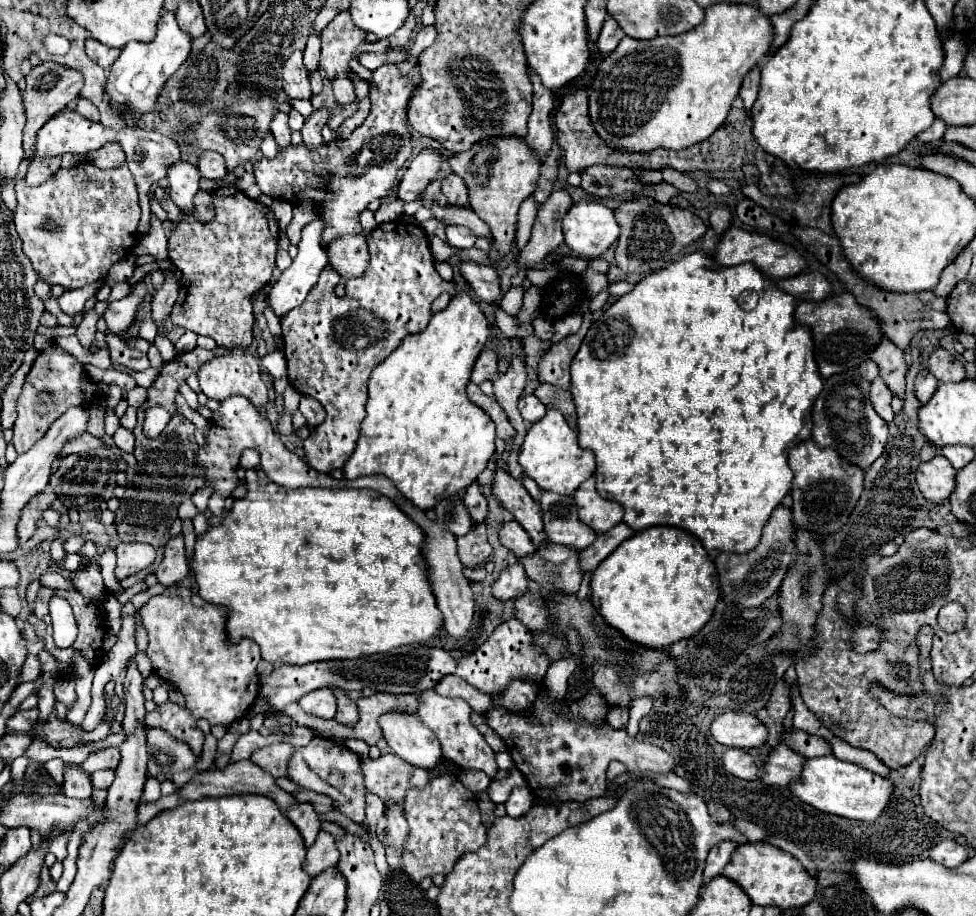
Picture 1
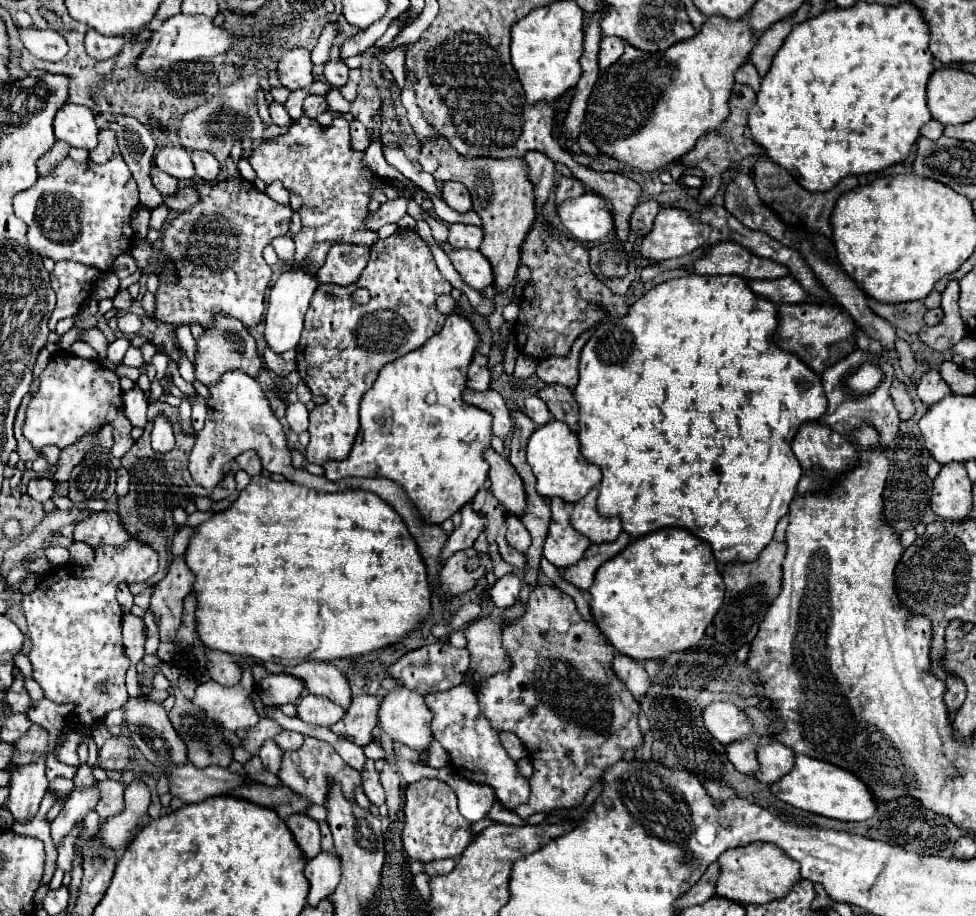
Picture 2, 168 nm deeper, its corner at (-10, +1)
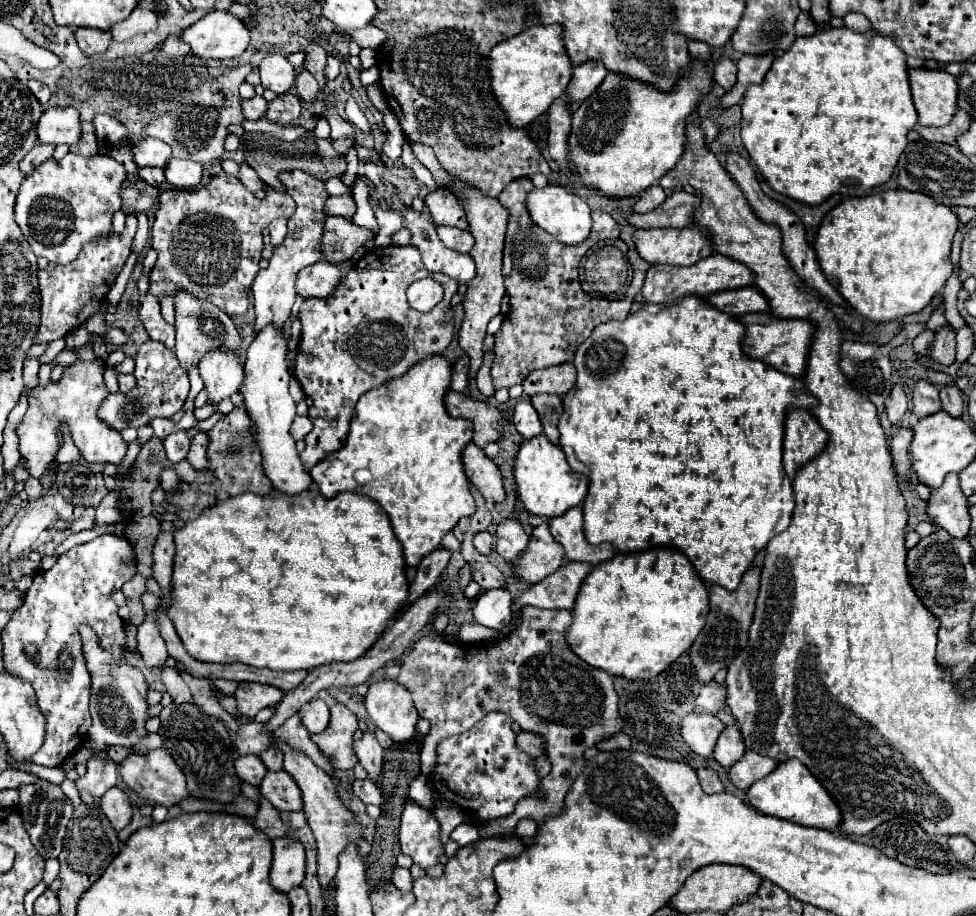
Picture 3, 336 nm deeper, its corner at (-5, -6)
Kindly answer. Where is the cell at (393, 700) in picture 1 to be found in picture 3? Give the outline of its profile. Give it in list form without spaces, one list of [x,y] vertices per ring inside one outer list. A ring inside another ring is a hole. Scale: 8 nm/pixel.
[[[333,704],[329,726],[321,734],[311,734],[311,740],[323,756],[331,758],[335,770],[351,770],[357,764],[353,752],[353,734],[357,728],[357,716],[347,706]]]

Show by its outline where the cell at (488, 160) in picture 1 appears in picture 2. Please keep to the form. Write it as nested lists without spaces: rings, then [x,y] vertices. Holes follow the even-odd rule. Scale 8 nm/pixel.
[[[454,159],[454,167],[438,167],[434,179],[440,181],[460,181],[468,187],[472,195],[472,209],[484,221],[484,241],[480,251],[490,259],[494,269],[494,287],[504,291],[520,265],[520,249],[536,221],[534,205],[534,185],[526,175],[524,159],[484,159],[484,163],[468,163],[466,159]],[[452,171],[452,173],[450,173]],[[450,175],[450,177],[448,177]]]

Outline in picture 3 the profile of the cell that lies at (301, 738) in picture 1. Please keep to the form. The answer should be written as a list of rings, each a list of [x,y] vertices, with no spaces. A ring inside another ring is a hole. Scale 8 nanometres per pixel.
[[[269,748],[261,754],[261,760],[269,772],[277,772],[283,768],[283,754],[277,748]]]

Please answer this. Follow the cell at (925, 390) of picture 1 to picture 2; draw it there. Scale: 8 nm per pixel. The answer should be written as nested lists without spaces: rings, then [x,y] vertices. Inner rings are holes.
[[[936,369],[922,375],[916,391],[918,391],[918,397],[922,399],[922,403],[926,403],[926,405],[934,405],[940,399],[944,399],[946,395],[950,395],[950,387],[946,385],[946,381],[940,377],[940,373]]]

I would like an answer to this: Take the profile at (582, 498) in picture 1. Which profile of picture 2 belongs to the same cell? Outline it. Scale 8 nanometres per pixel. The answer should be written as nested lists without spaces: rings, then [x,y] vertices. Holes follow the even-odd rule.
[[[590,489],[584,499],[572,505],[570,523],[576,531],[592,539],[594,543],[614,541],[622,531],[622,521],[618,517],[602,517],[596,509],[598,489]]]

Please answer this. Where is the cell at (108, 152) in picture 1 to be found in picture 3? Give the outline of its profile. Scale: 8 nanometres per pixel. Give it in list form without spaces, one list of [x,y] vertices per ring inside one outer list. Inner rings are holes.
[[[89,122],[81,124],[81,142],[77,142],[77,146],[69,146],[69,152],[79,154],[83,158],[91,158],[97,154],[97,138],[95,138],[93,124]]]

